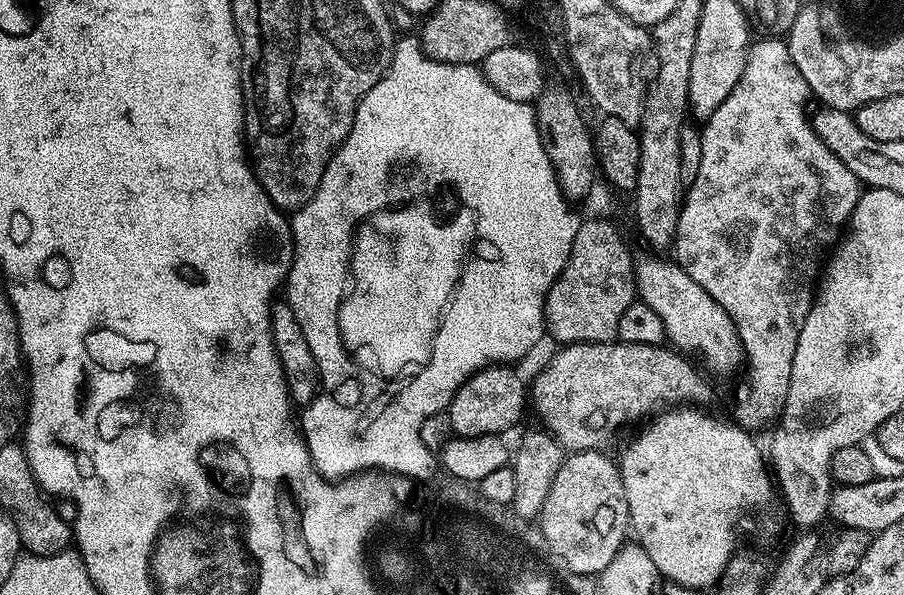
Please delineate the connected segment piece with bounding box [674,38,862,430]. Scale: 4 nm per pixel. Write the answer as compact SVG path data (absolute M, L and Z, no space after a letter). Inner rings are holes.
M780 38L764 39L768 40L760 40L757 44L755 41L749 47L748 61L742 70L742 78L738 78L738 86L734 86L730 98L726 98L726 102L722 102L722 106L718 106L718 110L714 110L714 114L710 114L710 118L703 121L700 134L702 138L702 166L698 166L698 178L694 178L694 182L687 185L686 195L683 197L680 206L680 217L678 218L678 230L676 231L674 245L675 263L698 286L702 286L702 290L706 290L706 294L710 294L710 298L714 298L714 302L718 302L718 306L732 320L736 332L740 336L740 341L744 347L746 369L748 368L748 392L740 392L736 396L734 422L739 428L749 430L764 428L768 423L771 425L773 422L779 421L783 413L786 394L790 390L790 370L794 362L794 350L798 346L798 334L802 330L802 322L812 305L814 285L817 283L822 261L829 249L841 239L842 229L847 225L849 218L852 217L852 211L862 191L860 179L854 174L850 174L850 170L846 170L844 163L816 136L809 119L806 116L804 118L804 103L810 100L808 84L802 78L802 74L798 74L798 68L794 66L788 54L787 43Z

